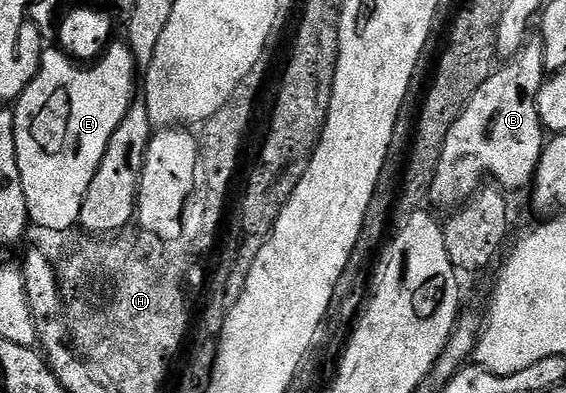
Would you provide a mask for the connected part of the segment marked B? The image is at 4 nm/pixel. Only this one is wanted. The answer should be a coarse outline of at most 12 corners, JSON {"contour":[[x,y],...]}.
{"contour":[[534,35],[448,131],[433,206],[533,182],[546,144]]}

